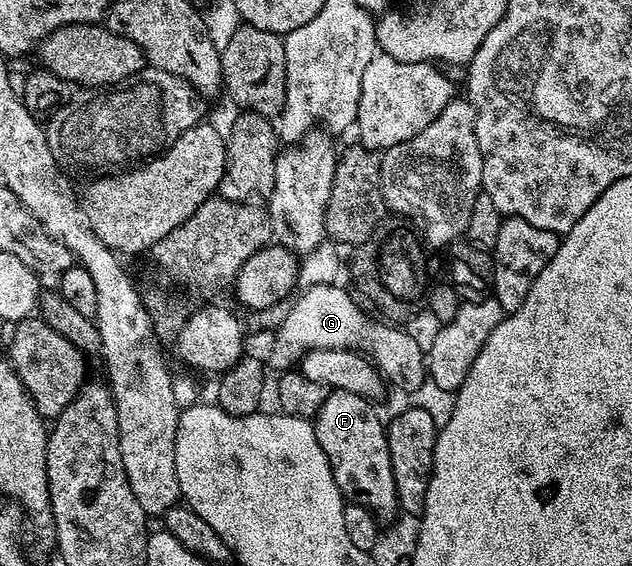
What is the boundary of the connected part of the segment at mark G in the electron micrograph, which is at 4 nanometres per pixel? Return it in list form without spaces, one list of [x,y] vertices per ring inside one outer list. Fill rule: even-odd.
[[[339,283],[311,286],[302,292],[303,295],[300,298],[297,297],[294,300],[294,305],[290,314],[288,314],[288,318],[273,333],[273,345],[269,359],[267,358],[268,364],[277,368],[277,371],[285,371],[292,368],[302,358],[304,352],[313,348],[345,348],[347,350],[356,350],[369,356],[382,373],[389,375],[390,382],[393,385],[395,383],[404,393],[410,393],[418,389],[427,379],[427,357],[425,352],[417,345],[417,341],[410,337],[407,331],[400,326],[378,318],[375,318],[376,320],[371,319],[359,307],[352,295],[341,286],[342,284]]]

